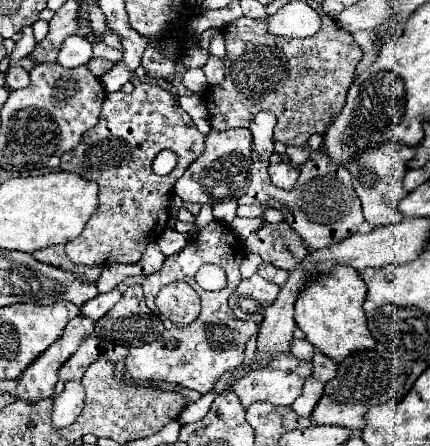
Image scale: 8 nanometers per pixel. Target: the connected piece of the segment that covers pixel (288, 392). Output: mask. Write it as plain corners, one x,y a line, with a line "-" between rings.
287,351
287,353
281,353
281,355
273,357
267,367
253,369
249,375
245,375
245,379
239,379
231,387
231,391
241,399
243,407
249,407
257,401
267,401
267,403
273,403
273,405
291,405
301,395
305,377
309,377
311,373
313,373
313,361
297,359

